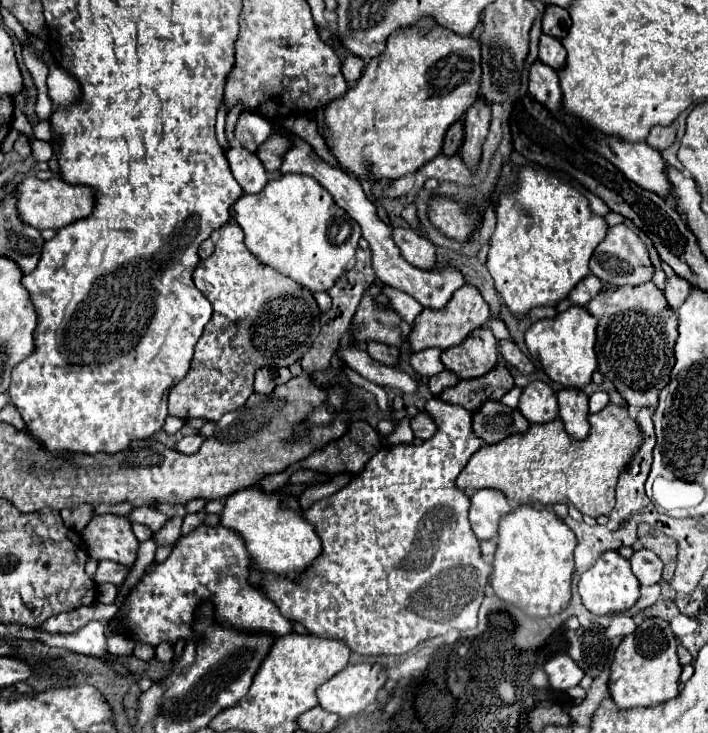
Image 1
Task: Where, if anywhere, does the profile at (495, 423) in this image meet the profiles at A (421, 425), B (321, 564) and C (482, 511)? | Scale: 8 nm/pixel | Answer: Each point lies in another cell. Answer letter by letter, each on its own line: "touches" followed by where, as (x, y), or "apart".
A: apart
B: touches (473, 431)
C: apart

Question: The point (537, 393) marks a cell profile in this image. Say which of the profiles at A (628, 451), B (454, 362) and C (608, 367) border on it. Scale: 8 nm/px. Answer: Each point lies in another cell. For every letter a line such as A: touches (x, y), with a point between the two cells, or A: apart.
A: touches (545, 422)
B: apart
C: apart

